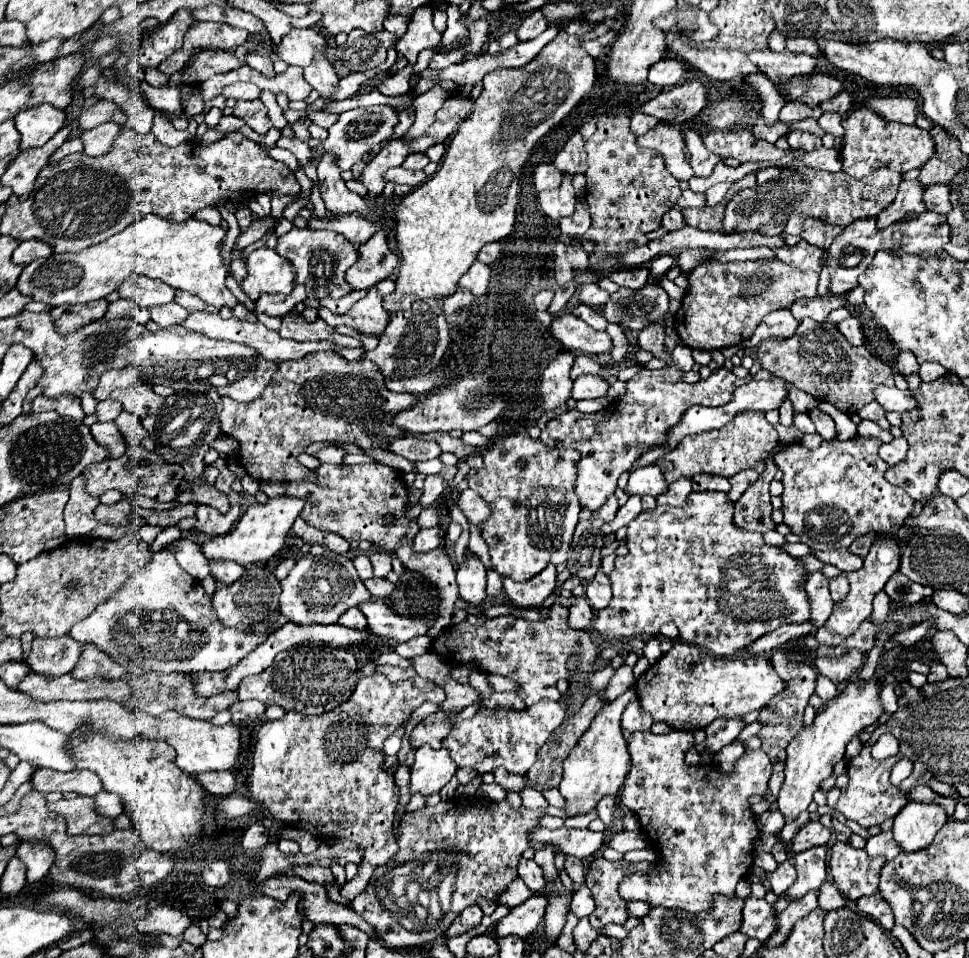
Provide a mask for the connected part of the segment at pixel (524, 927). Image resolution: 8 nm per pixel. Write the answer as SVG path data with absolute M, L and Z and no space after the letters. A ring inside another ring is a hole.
M543 896L527 898L523 904L511 908L511 912L493 926L495 936L505 938L509 934L517 934L521 938L527 938L541 924L545 908L547 908L547 898Z

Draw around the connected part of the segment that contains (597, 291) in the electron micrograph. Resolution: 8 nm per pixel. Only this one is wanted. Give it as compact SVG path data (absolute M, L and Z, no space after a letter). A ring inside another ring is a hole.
M591 282L591 284L583 284L583 286L581 286L579 300L581 300L583 304L587 304L587 306L593 306L593 308L601 310L601 308L607 304L609 294L607 294L605 290L601 290L597 284Z

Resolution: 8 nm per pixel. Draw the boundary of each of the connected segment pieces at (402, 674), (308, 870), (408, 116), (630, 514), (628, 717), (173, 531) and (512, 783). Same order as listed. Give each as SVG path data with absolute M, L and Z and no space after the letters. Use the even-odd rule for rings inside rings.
M391 665L377 666L377 672L385 674L391 682L399 682L399 680L405 680L405 678L415 676L415 670L413 670L413 668L400 668ZM381 670L383 670L383 672L381 672Z
M301 866L301 868L295 868L295 874L301 876L303 880L317 882L317 884L337 884L333 872L321 866Z
M412 108L404 109L399 114L399 121L395 130L393 132L393 136L391 138L401 138L405 135L408 129L412 126L415 120L415 110Z
M631 496L631 498L629 498L629 500L627 500L619 510L617 510L617 516L615 516L611 522L603 524L601 532L603 532L603 534L617 532L619 528L627 526L633 518L637 518L639 512L641 512L641 496Z
M637 700L631 702L631 704L625 708L623 716L621 716L621 726L623 726L627 732L637 732L637 730L645 732L645 730L651 728L651 724L653 724L653 718L651 718L647 712L641 710L641 706L639 706Z
M176 525L164 528L151 544L154 552L161 551L166 545L181 537L181 531Z
M495 768L493 774L495 774L495 782L503 786L507 792L521 792L525 788L525 778L513 772L507 772L505 768Z

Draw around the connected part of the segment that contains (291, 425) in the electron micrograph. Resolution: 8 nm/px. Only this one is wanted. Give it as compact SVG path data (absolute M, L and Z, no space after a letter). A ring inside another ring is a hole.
M335 350L315 352L303 360L289 360L277 366L273 380L263 394L249 402L239 404L231 398L221 398L221 430L233 436L241 444L241 466L255 480L265 482L317 482L315 470L297 462L297 456L305 452L311 442L337 440L357 442L363 454L371 456L375 464L391 466L403 474L415 472L415 462L397 456L385 446L375 442L389 442L385 438L401 438L401 432L393 428L393 416L411 408L417 402L413 394L393 394L385 388L385 376L369 360L349 362ZM333 422L333 424L331 424Z

